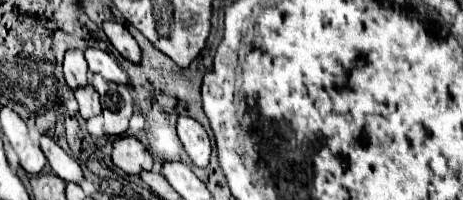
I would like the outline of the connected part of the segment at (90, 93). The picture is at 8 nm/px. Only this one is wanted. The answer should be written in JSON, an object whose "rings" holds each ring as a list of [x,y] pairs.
{"rings":[[[88,83],[86,87],[80,87],[76,93],[76,101],[80,105],[80,115],[84,119],[100,113],[100,99],[98,99],[98,93],[92,89],[92,83]]]}

